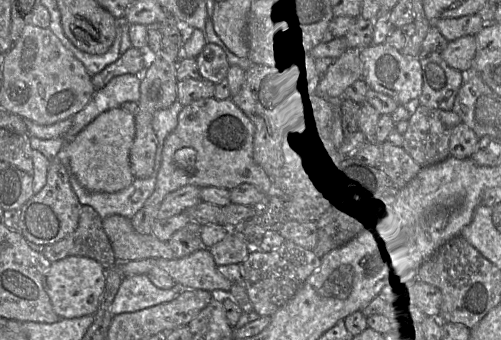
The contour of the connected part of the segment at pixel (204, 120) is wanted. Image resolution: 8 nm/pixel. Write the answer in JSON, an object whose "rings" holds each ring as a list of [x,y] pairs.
{"rings":[[[213,96],[183,106],[176,128],[164,141],[154,192],[131,219],[134,230],[139,234],[150,234],[163,199],[186,185],[231,190],[242,183],[251,183],[269,196],[272,179],[254,161],[254,134],[251,120],[230,98],[217,99]]]}

